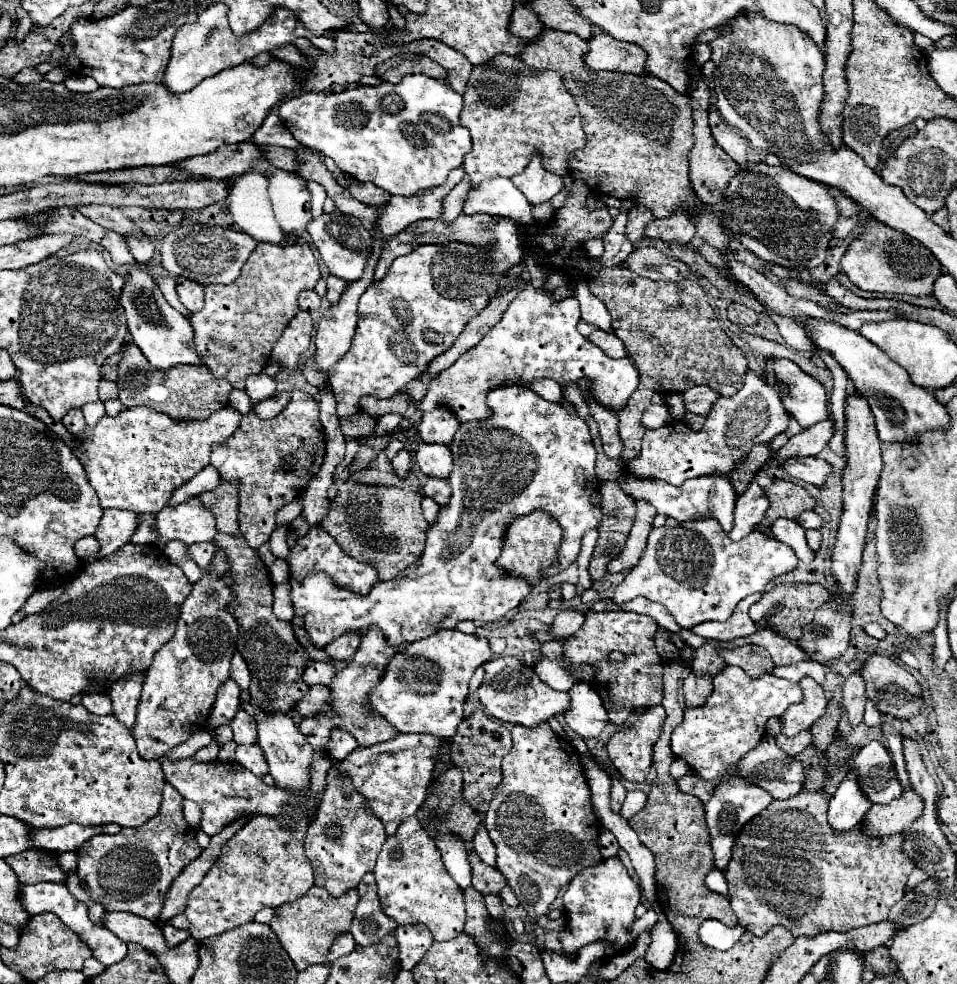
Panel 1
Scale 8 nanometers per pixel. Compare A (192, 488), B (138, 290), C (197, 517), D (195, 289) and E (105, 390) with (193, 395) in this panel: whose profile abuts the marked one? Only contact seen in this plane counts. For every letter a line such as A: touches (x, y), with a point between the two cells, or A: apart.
A: apart
B: touches (159, 368)
C: apart
D: apart
E: touches (118, 389)

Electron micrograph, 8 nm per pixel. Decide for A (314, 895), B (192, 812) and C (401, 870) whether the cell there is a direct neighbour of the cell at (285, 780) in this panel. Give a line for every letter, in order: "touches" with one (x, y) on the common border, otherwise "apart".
A: apart
B: apart
C: apart

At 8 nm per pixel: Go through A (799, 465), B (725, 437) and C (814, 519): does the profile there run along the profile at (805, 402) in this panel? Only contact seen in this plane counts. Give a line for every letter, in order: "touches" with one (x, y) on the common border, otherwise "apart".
A: apart
B: touches (785, 395)
C: apart

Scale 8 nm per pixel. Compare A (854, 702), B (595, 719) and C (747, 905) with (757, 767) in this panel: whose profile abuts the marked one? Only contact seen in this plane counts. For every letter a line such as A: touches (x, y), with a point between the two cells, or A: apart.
A: apart
B: apart
C: touches (789, 797)

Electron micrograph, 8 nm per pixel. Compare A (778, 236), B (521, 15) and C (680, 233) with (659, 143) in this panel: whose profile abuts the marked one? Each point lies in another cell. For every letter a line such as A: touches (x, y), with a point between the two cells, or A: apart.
A: touches (722, 221)
B: touches (539, 36)
C: touches (686, 217)

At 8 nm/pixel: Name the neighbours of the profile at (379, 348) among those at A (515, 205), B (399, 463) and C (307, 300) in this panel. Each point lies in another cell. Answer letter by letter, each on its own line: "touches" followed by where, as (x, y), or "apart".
A: touches (512, 219)
B: apart
C: apart

